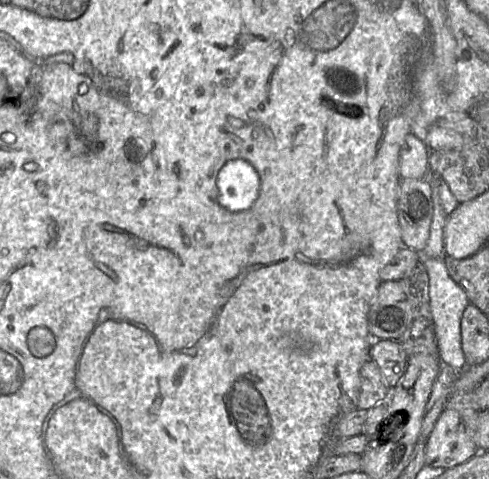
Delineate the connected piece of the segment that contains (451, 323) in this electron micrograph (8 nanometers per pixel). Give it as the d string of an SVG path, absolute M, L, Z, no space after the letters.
M420 252L418 255L419 261L424 264L429 277L429 301L441 362L459 372L467 366L461 344L461 318L470 303L469 298L450 277L444 258L428 257Z

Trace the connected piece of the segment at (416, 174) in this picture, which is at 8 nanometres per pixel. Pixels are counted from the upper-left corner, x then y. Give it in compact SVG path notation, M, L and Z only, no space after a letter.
M412 132L408 133L399 152L399 175L401 178L424 179L429 175L430 149Z

